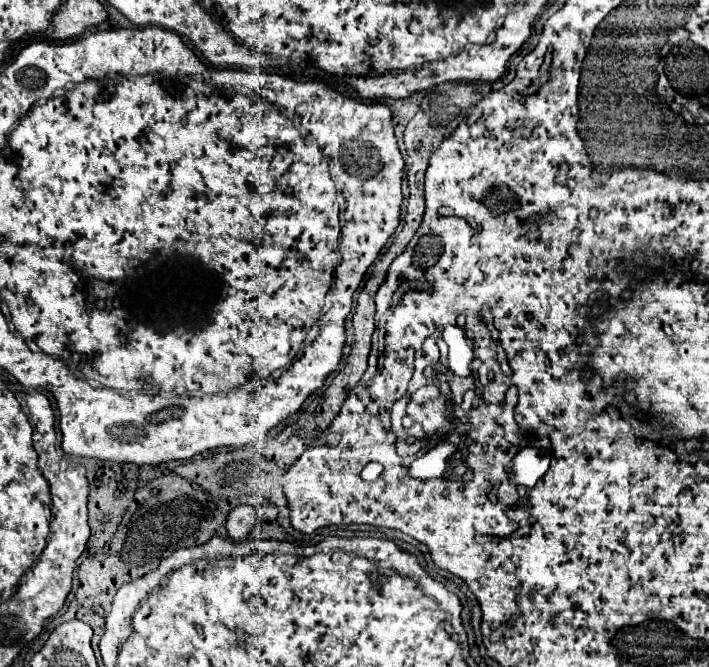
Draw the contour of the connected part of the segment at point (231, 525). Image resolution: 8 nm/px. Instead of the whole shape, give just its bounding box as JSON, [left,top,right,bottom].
[226,504,258,540]

